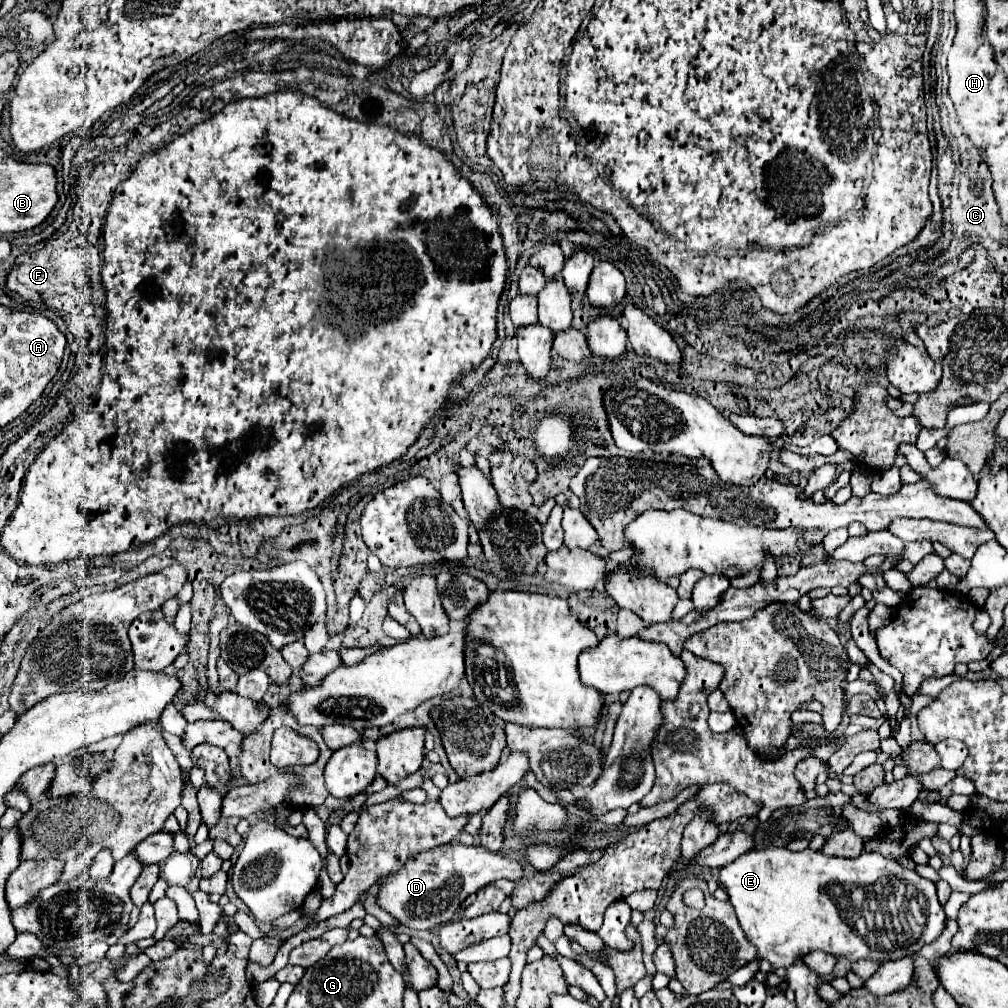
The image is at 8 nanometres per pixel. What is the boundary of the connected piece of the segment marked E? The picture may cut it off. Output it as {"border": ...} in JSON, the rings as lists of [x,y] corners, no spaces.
{"border":[[[762,848],[762,850],[750,850],[746,854],[742,854],[740,858],[736,858],[732,864],[726,864],[720,868],[720,888],[726,890],[730,904],[734,906],[740,926],[746,934],[746,938],[758,948],[758,958],[766,958],[768,962],[772,962],[774,968],[788,968],[796,958],[806,956],[812,950],[822,950],[828,954],[834,954],[836,958],[848,958],[850,962],[856,962],[860,958],[870,958],[874,962],[884,962],[884,960],[898,960],[908,956],[908,950],[920,950],[924,944],[930,944],[932,940],[936,940],[942,934],[944,922],[946,922],[946,914],[944,908],[940,906],[938,898],[936,898],[936,884],[918,876],[916,870],[910,868],[902,868],[898,862],[884,858],[880,852],[862,852],[858,858],[836,858],[836,856],[826,856],[822,852],[814,852],[814,850],[800,850],[800,852],[792,852],[788,848]]]}

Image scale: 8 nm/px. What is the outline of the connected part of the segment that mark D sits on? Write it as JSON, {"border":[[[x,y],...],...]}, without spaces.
{"border":[[[444,844],[442,848],[420,852],[404,864],[402,872],[382,876],[382,880],[378,880],[380,890],[376,902],[384,912],[392,914],[398,924],[412,930],[430,930],[450,922],[464,898],[498,878],[518,882],[522,878],[520,864],[480,844]]]}

